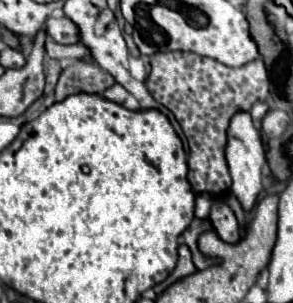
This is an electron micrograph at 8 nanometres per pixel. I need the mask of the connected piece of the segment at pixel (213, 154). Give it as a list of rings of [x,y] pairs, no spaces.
[[[157,52],[149,56],[151,72],[147,88],[151,96],[169,108],[179,120],[189,142],[189,184],[195,194],[223,196],[231,188],[225,160],[227,128],[237,112],[249,112],[255,102],[267,102],[269,76],[261,58],[247,66],[229,68],[195,52]]]

